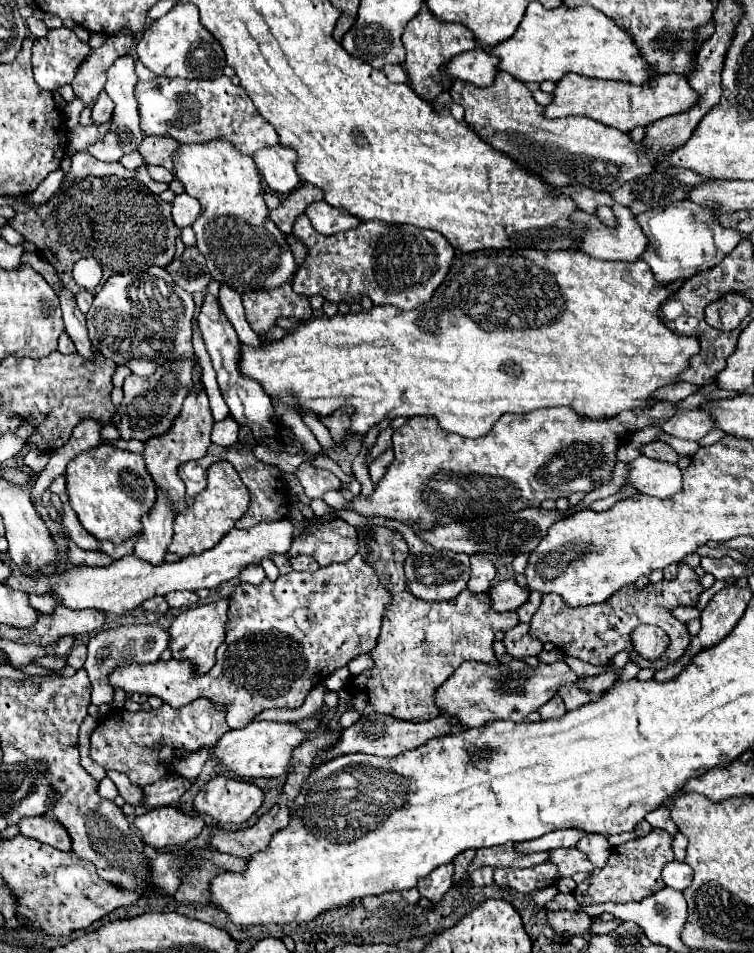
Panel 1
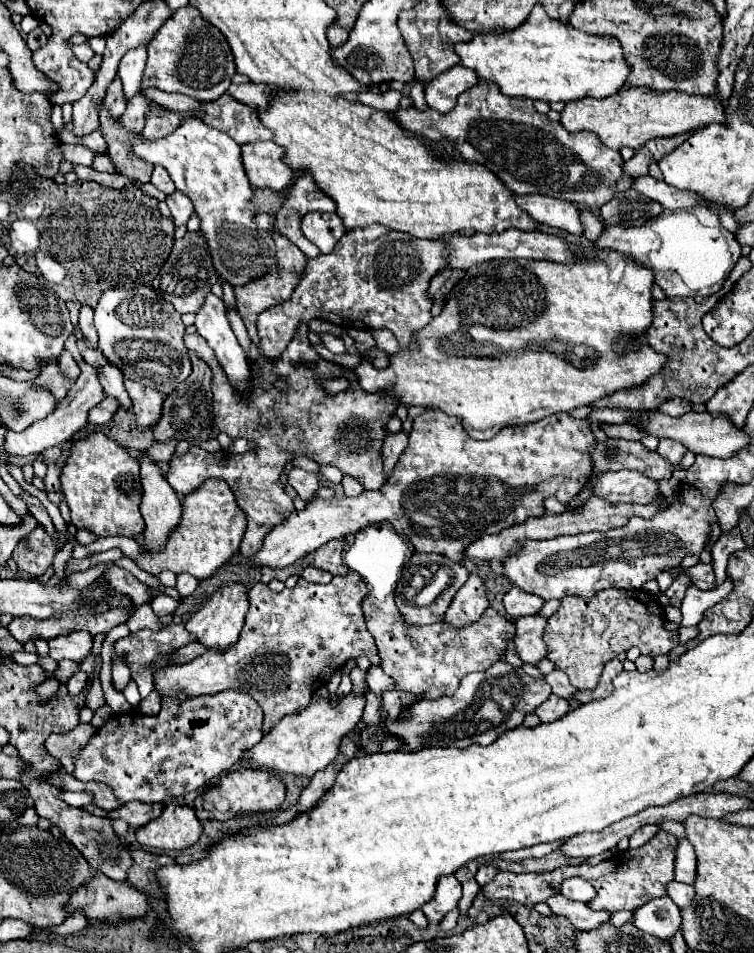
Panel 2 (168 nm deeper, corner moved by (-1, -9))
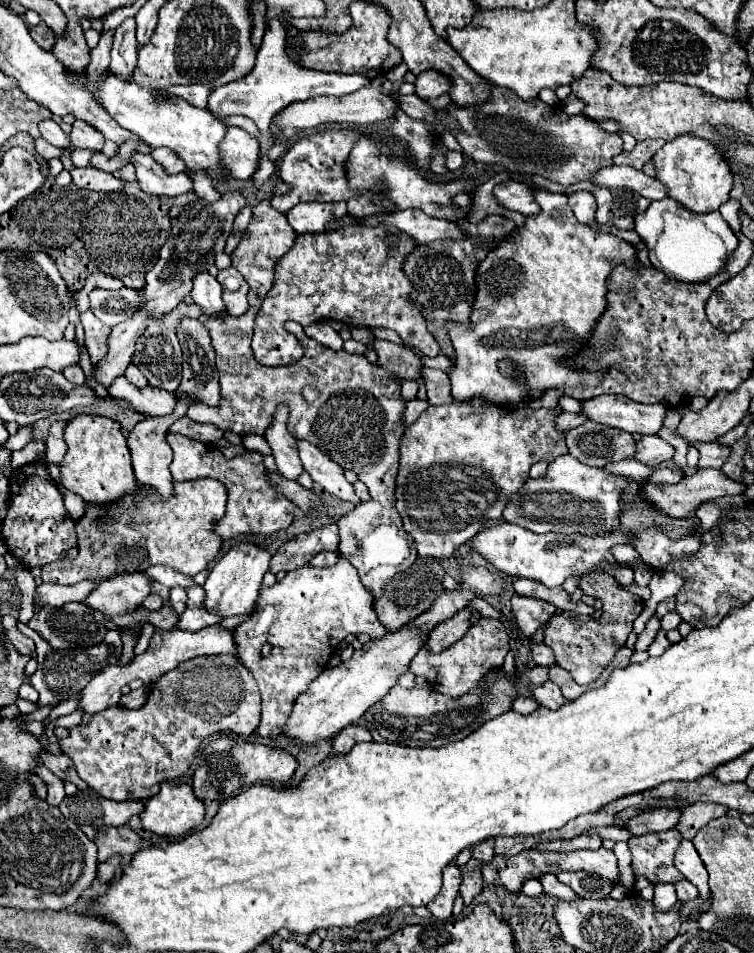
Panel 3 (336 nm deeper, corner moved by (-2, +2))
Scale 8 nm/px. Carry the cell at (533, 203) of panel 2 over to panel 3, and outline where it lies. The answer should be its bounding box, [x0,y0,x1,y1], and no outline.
[494,180,540,216]

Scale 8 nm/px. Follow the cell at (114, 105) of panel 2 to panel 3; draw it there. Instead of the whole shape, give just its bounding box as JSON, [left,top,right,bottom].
[110,18,136,80]

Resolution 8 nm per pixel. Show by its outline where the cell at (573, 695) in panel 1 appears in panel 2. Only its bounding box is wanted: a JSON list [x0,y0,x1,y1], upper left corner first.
[545,669,577,707]

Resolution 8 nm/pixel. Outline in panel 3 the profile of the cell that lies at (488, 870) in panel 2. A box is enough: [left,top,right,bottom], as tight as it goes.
[472,840,494,864]

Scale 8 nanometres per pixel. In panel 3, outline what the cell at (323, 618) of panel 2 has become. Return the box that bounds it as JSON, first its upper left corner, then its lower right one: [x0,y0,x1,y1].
[234,558,388,738]

